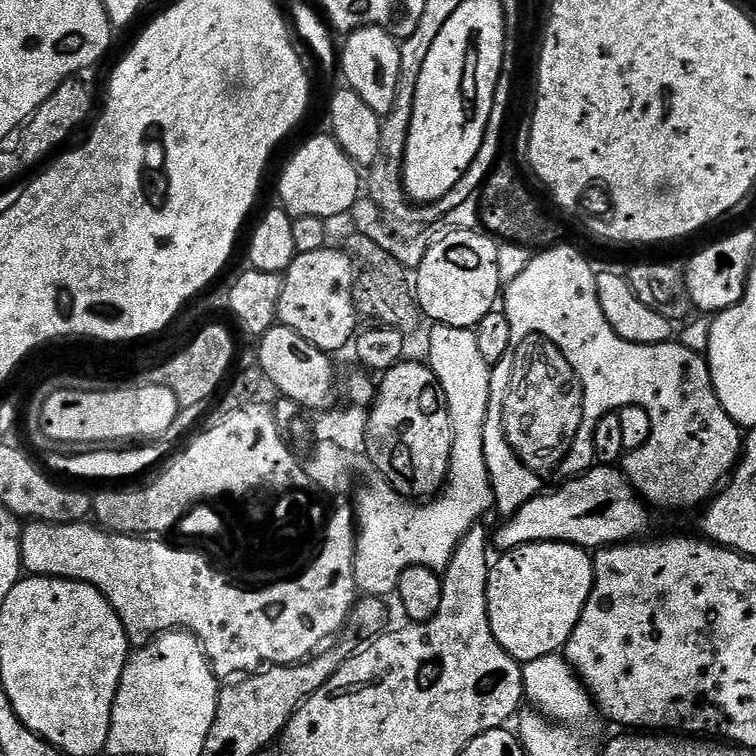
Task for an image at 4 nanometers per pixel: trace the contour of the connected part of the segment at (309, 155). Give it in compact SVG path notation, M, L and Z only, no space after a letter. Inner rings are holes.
M330 134L308 140L288 160L280 176L280 200L285 212L293 217L313 216L327 220L334 214L351 212L362 196L361 169L338 146Z

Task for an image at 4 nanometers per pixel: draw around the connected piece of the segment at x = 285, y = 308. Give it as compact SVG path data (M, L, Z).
M327 247L314 250L314 254L299 254L283 278L282 298L278 302L278 320L283 327L294 330L306 342L329 354L337 354L353 343L358 311L357 297L352 296L354 261L347 252Z

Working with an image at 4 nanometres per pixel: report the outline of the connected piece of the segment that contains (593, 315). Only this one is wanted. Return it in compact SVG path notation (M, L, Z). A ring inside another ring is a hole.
M553 246L537 251L526 266L526 270L522 270L522 274L518 274L518 278L514 278L514 282L506 285L502 292L502 310L510 322L510 345L509 349L506 350L505 357L492 368L490 402L488 403L486 426L484 427L484 457L488 473L492 479L495 511L497 513L504 512L505 517L513 516L527 500L539 496L549 486L559 485L582 472L587 472L589 468L593 467L596 458L594 454L594 430L598 426L598 422L602 417L611 416L617 410L626 407L641 407L649 415L652 427L652 433L646 444L627 453L622 460L622 470L633 488L652 506L657 504L660 508L698 507L697 509L699 509L725 483L726 477L735 469L742 455L742 429L740 425L732 421L730 414L726 414L722 402L716 396L707 359L699 352L684 348L679 342L666 344L626 342L626 338L618 335L602 314L602 306L598 302L594 268L588 265L587 258L578 249L560 247Z

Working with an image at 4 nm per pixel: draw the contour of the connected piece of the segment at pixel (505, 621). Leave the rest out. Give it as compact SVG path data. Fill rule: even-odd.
M542 542L507 549L488 574L488 617L498 646L521 665L557 655L574 634L595 582L593 557L577 544Z

